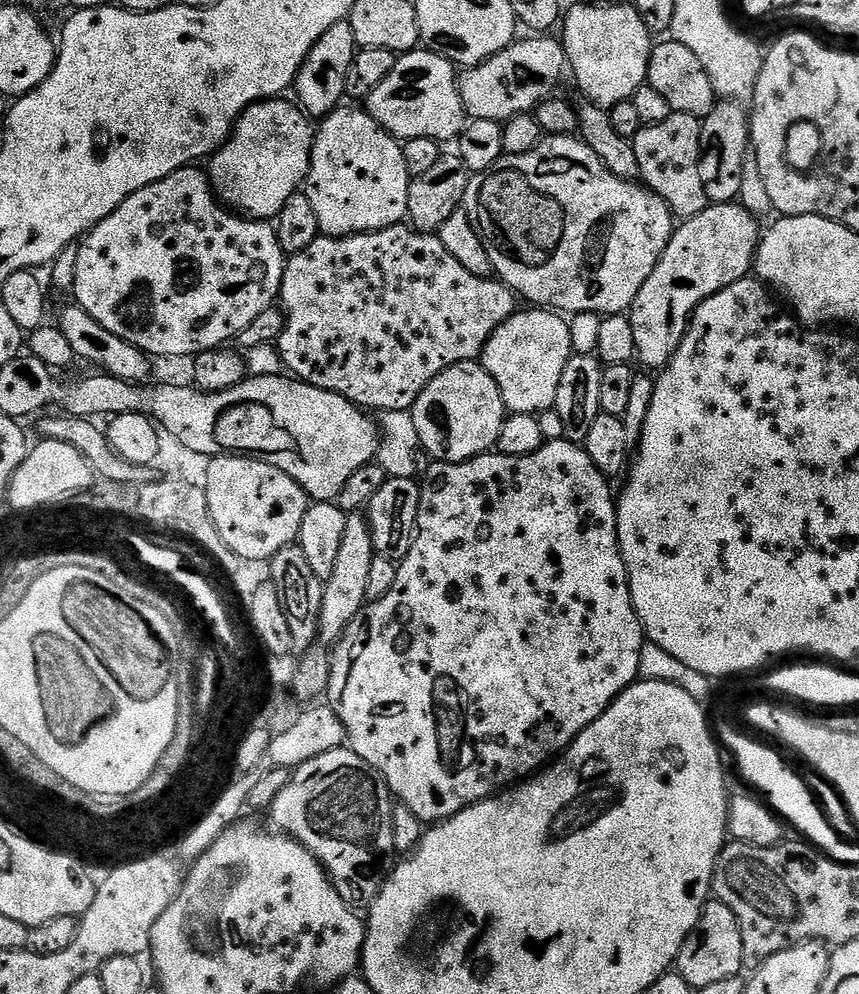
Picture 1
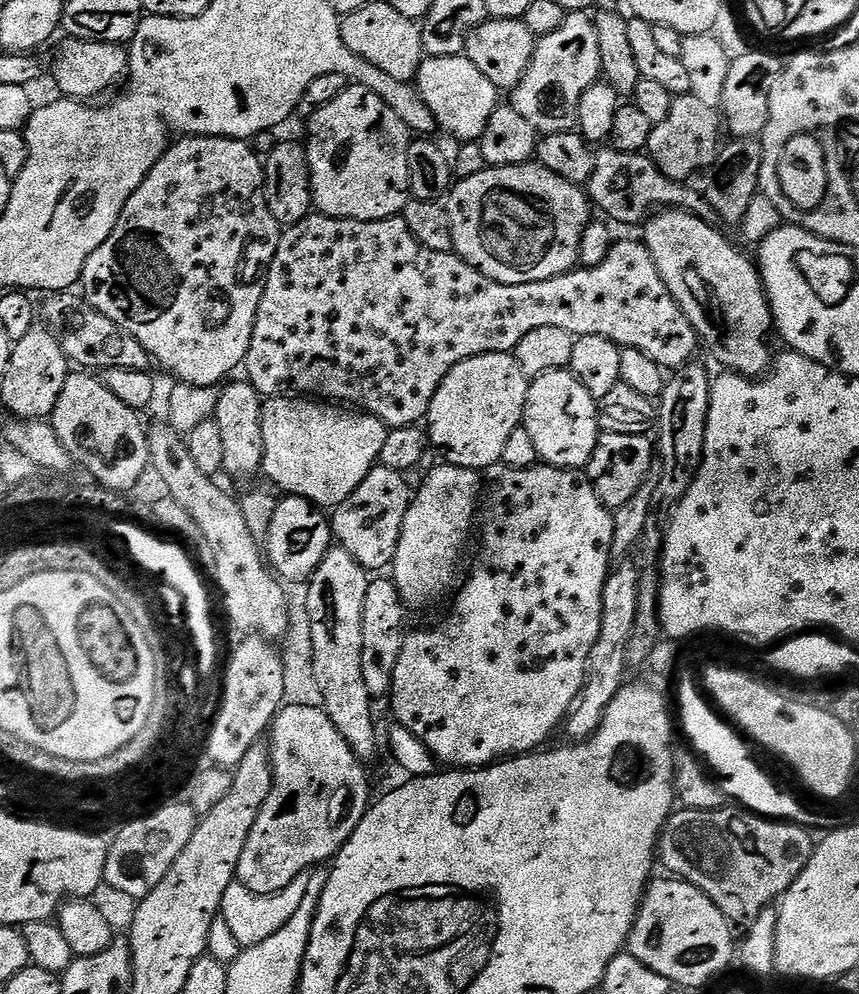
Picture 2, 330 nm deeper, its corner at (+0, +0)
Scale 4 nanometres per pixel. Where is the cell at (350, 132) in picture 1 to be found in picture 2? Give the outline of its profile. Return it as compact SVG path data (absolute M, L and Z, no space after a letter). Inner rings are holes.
M352 82L346 90L342 90L342 94L338 94L338 98L334 98L334 102L330 102L326 106L322 106L316 112L311 113L307 117L308 120L308 140L306 139L306 147L308 150L308 165L310 166L310 174L312 175L312 198L315 207L319 209L325 216L335 216L338 220L385 220L391 216L399 216L404 211L410 199L410 170L408 169L408 145L410 143L410 135L408 136L408 128L404 125L404 120L375 92L372 88L367 88L367 83Z

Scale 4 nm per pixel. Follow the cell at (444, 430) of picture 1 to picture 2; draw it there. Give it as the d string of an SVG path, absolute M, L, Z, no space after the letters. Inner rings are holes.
M491 352L458 362L458 366L454 366L454 370L446 374L442 386L434 394L434 402L430 402L426 431L431 447L441 448L444 451L443 459L459 468L483 473L484 468L492 468L496 463L499 465L504 459L510 434L521 427L529 383L529 376L524 373L522 366L518 366L515 355L511 352Z

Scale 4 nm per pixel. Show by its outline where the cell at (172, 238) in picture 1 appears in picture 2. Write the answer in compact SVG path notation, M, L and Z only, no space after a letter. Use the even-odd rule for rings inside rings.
M184 136L177 140L180 141L177 144L175 141L164 153L164 157L152 167L142 186L134 190L110 238L106 238L106 242L102 242L102 246L98 246L94 254L90 254L82 277L82 295L90 306L94 306L94 310L106 314L110 322L118 322L122 330L134 334L134 338L138 338L138 342L146 346L153 361L157 365L161 364L170 375L177 376L175 379L179 383L215 388L223 385L229 379L227 376L235 368L239 369L248 357L258 306L262 302L264 284L268 281L268 271L278 250L282 226L274 218L274 214L270 214L270 206L264 193L264 160L249 141L231 140L225 136Z

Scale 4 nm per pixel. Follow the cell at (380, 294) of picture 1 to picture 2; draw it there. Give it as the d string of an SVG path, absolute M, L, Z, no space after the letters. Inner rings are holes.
M310 214L302 222L283 229L278 250L274 254L274 262L268 271L268 281L264 284L250 350L242 368L243 371L248 371L246 379L260 391L261 397L295 394L300 398L319 398L324 402L339 402L341 405L363 410L367 415L377 416L381 422L388 425L389 429L405 428L411 424L419 425L427 417L430 402L434 402L434 394L442 386L446 374L450 374L450 370L454 370L458 362L491 352L515 353L518 342L522 342L522 338L526 338L530 330L539 330L542 326L558 326L558 330L566 330L574 337L610 338L610 342L619 344L621 348L642 350L642 354L654 358L654 362L658 362L665 370L679 370L685 364L693 363L695 356L692 355L696 352L696 344L698 348L698 337L690 318L682 314L666 282L662 282L662 274L658 274L658 266L654 266L654 258L650 258L650 250L639 239L617 239L612 249L608 251L608 257L596 268L580 266L571 272L542 282L503 284L494 282L494 278L482 274L452 252L435 252L429 248L422 248L418 238L410 234L410 226L406 226L403 215L391 216L385 220L338 220L335 216Z

